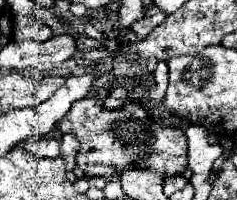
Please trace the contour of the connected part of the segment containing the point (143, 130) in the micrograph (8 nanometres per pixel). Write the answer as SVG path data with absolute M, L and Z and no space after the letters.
M95 96L73 102L71 110L57 124L61 134L73 134L81 142L77 164L89 176L103 176L119 180L125 170L149 168L159 174L175 176L187 166L187 138L181 128L159 126L157 120L145 114L141 104L125 104L121 110L105 110L103 102Z

